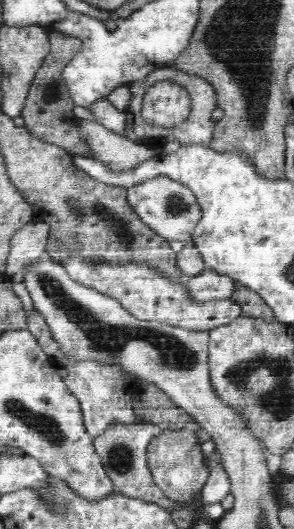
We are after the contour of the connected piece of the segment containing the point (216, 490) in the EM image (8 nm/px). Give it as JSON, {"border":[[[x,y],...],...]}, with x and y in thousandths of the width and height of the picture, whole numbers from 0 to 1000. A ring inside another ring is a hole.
{"border":[[[721,828],[684,839],[684,853],[707,870],[714,887],[707,907],[684,926],[687,957],[752,951],[752,945],[786,932],[786,911],[755,879],[752,860]]]}

